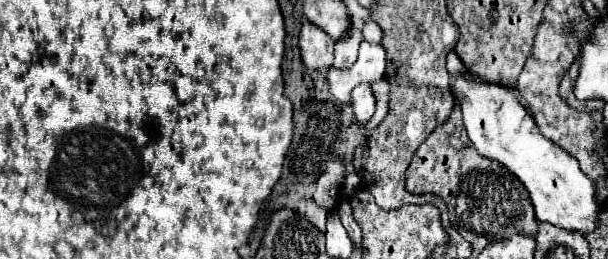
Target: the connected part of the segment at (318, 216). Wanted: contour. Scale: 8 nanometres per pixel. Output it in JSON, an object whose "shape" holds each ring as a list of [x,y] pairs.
{"shape":[[[312,199],[306,201],[306,219],[322,233],[326,233],[326,211],[322,211]]]}

